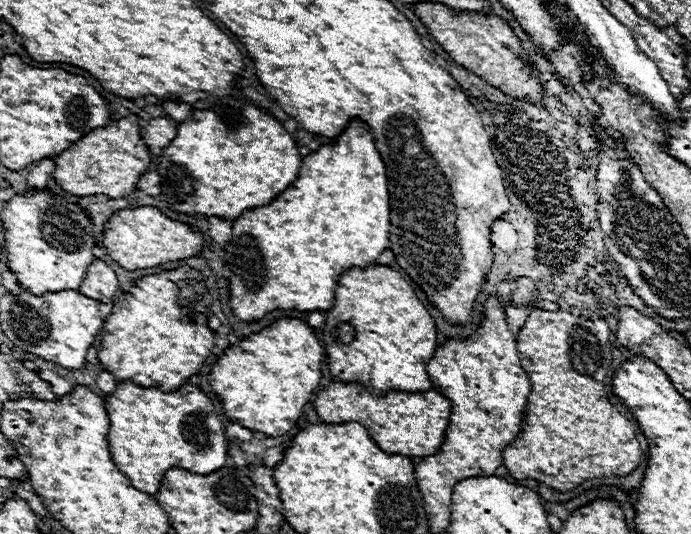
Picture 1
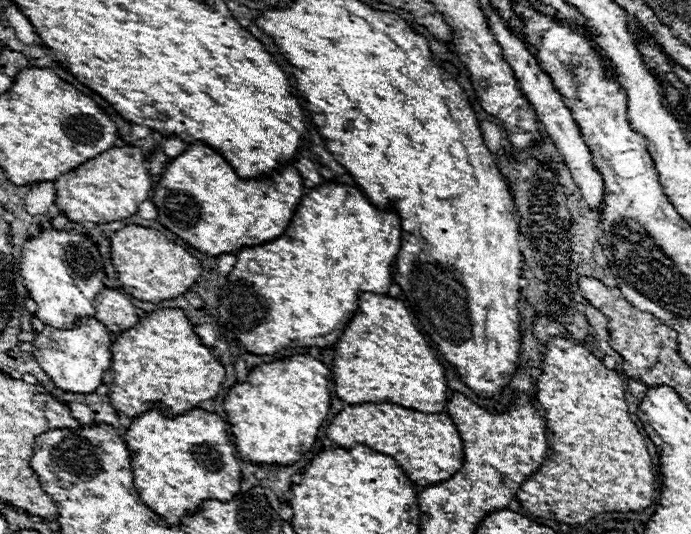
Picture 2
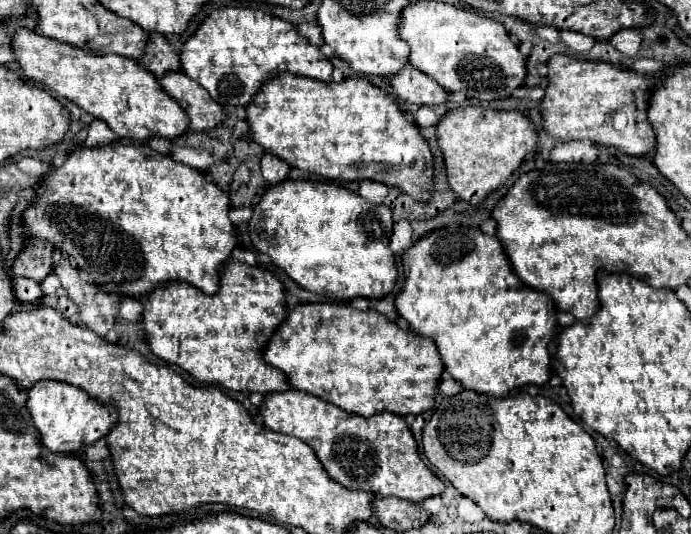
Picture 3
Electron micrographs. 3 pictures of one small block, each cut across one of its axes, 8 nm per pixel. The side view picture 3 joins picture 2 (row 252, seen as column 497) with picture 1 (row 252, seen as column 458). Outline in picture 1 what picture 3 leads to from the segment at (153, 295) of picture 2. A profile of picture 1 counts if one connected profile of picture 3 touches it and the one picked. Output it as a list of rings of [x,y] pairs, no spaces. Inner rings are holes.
[[[142,206],[136,210],[120,210],[104,224],[104,246],[108,256],[120,264],[124,270],[144,270],[166,262],[192,258],[202,250],[202,234],[194,232],[182,222],[174,222],[160,214],[152,206]]]

